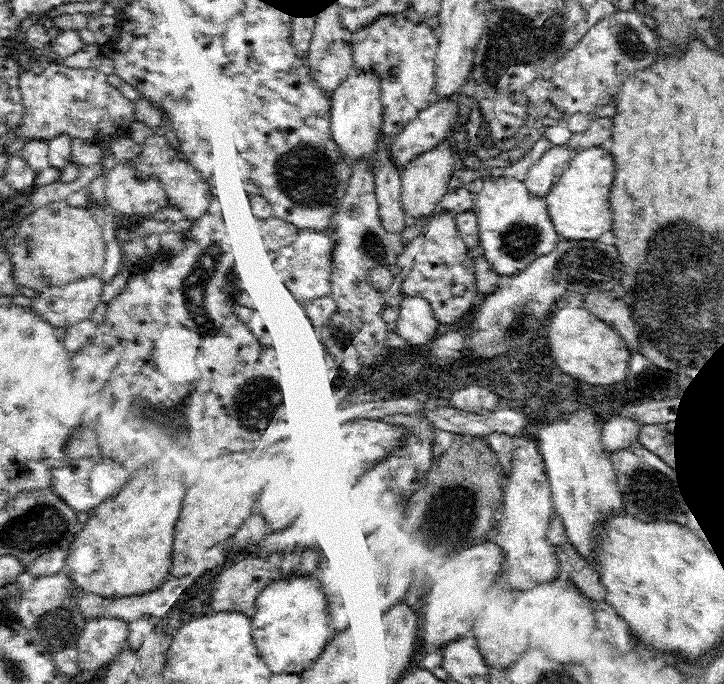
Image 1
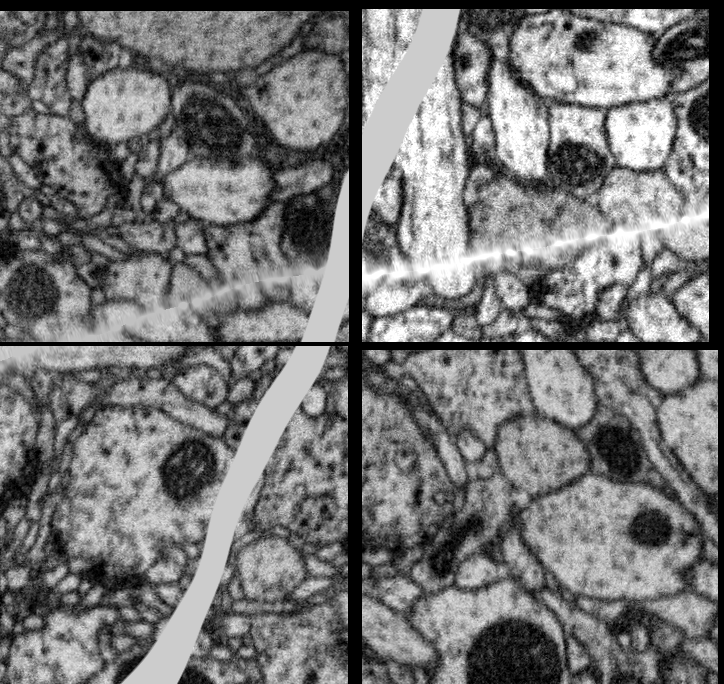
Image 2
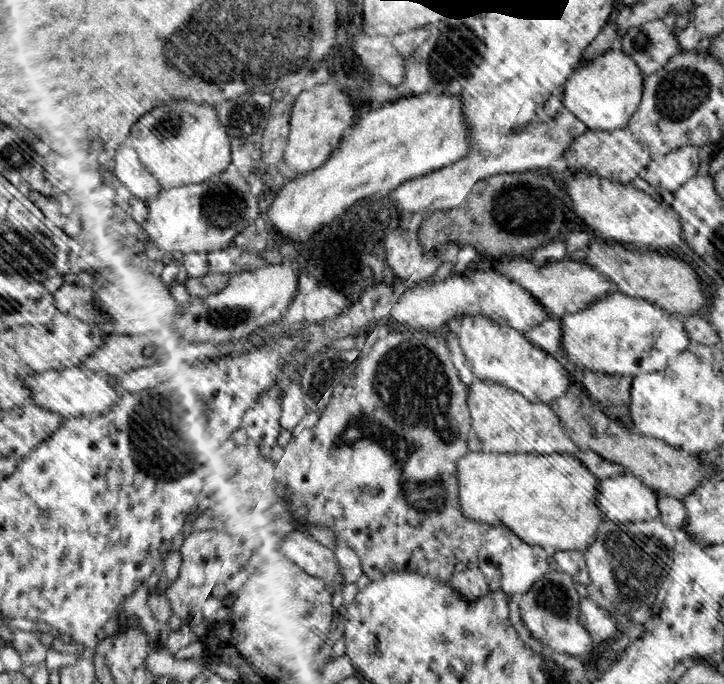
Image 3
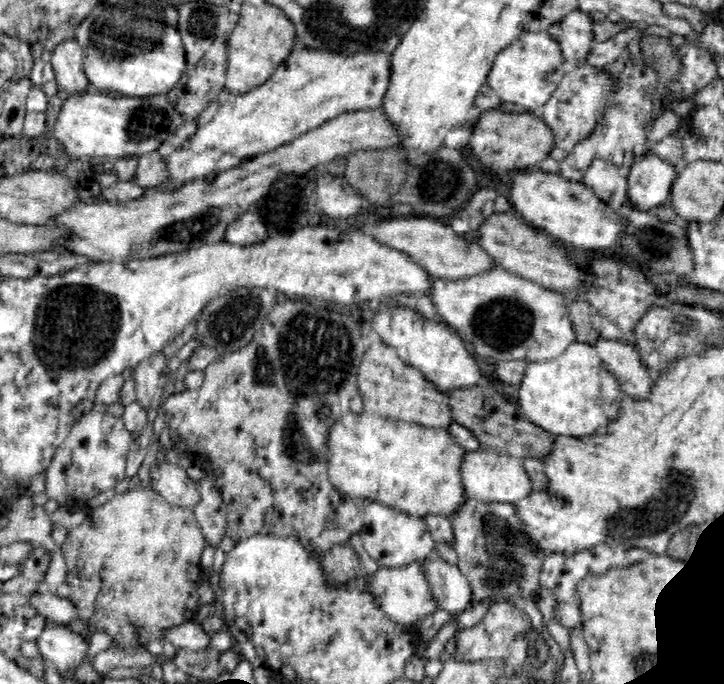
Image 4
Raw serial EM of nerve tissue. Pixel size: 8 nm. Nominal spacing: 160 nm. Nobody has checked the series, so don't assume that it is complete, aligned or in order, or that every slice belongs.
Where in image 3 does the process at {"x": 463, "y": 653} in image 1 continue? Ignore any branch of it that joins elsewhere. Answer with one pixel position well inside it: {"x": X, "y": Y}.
{"x": 669, "y": 172}

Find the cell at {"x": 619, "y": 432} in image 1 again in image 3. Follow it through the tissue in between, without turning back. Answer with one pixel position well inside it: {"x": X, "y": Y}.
{"x": 377, "y": 55}

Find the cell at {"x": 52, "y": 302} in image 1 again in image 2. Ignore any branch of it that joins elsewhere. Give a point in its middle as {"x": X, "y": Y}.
{"x": 385, "y": 629}

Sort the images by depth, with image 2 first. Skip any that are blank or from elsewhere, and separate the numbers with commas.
2, 1, 3, 4

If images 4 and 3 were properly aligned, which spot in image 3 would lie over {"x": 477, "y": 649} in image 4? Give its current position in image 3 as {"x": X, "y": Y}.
{"x": 609, "y": 667}

